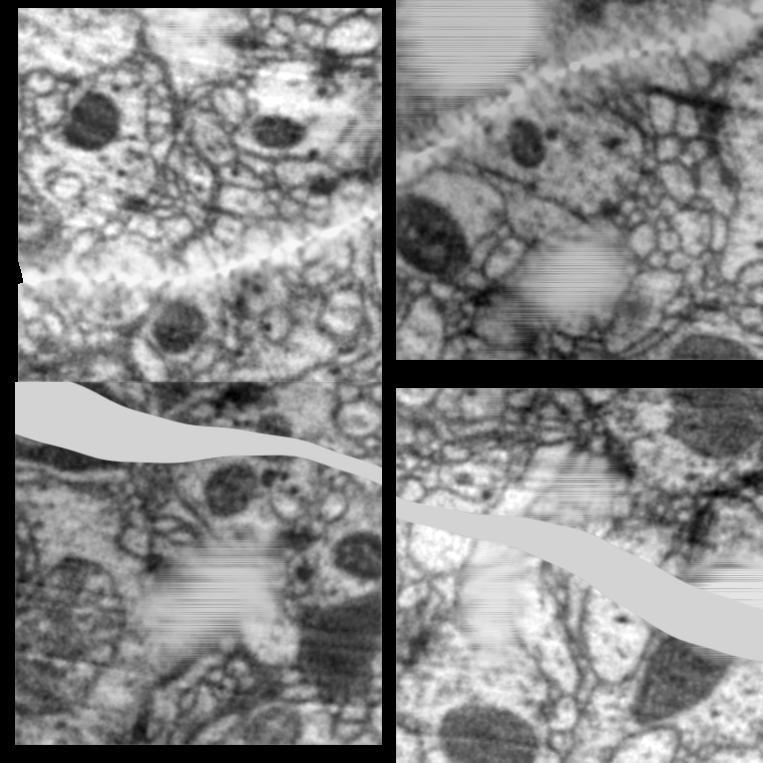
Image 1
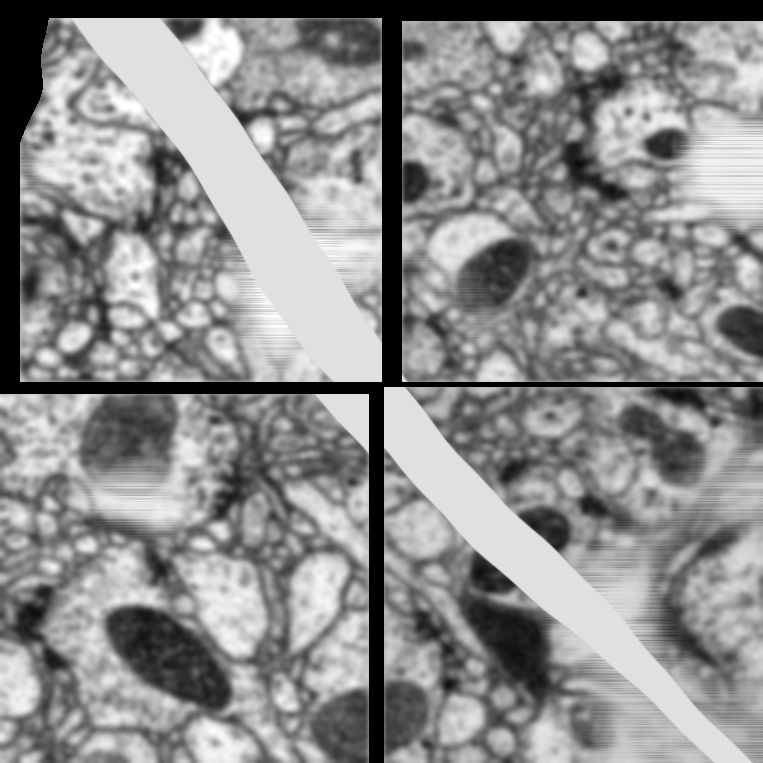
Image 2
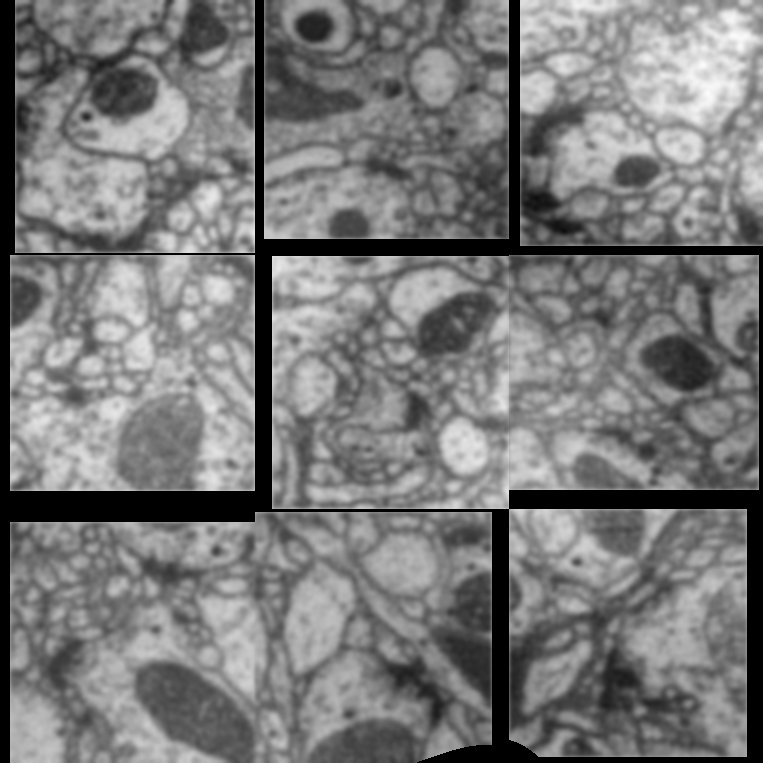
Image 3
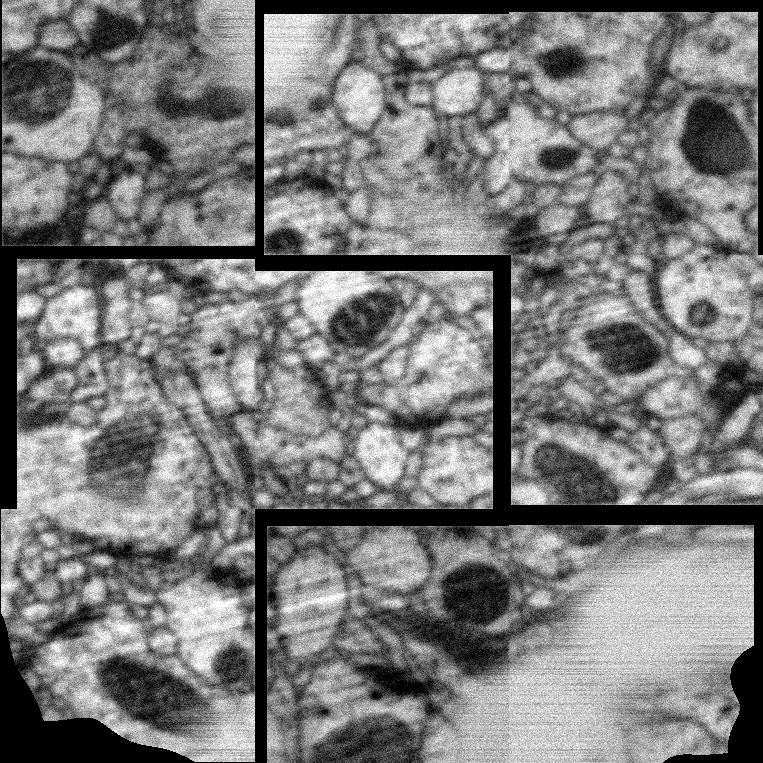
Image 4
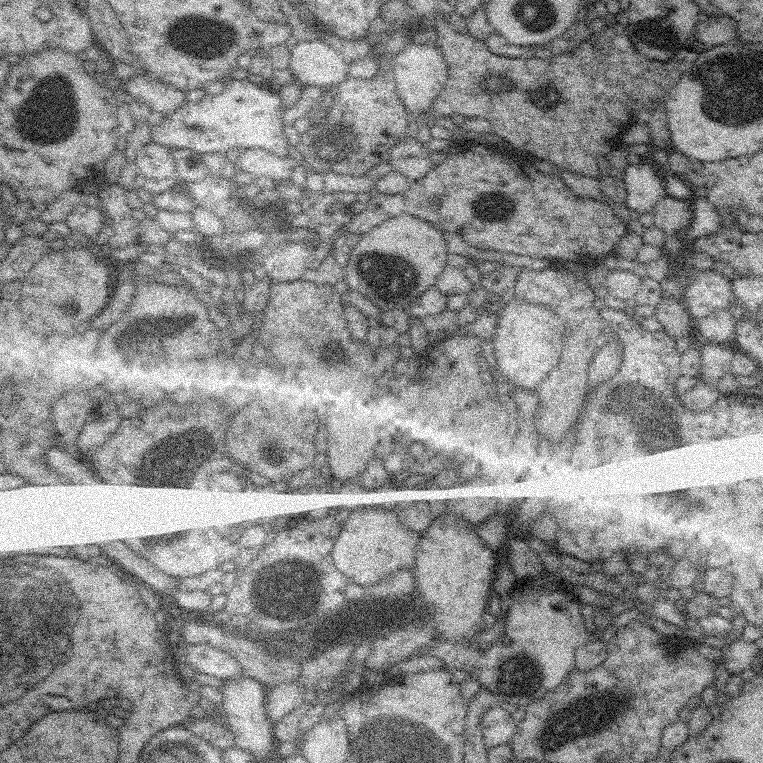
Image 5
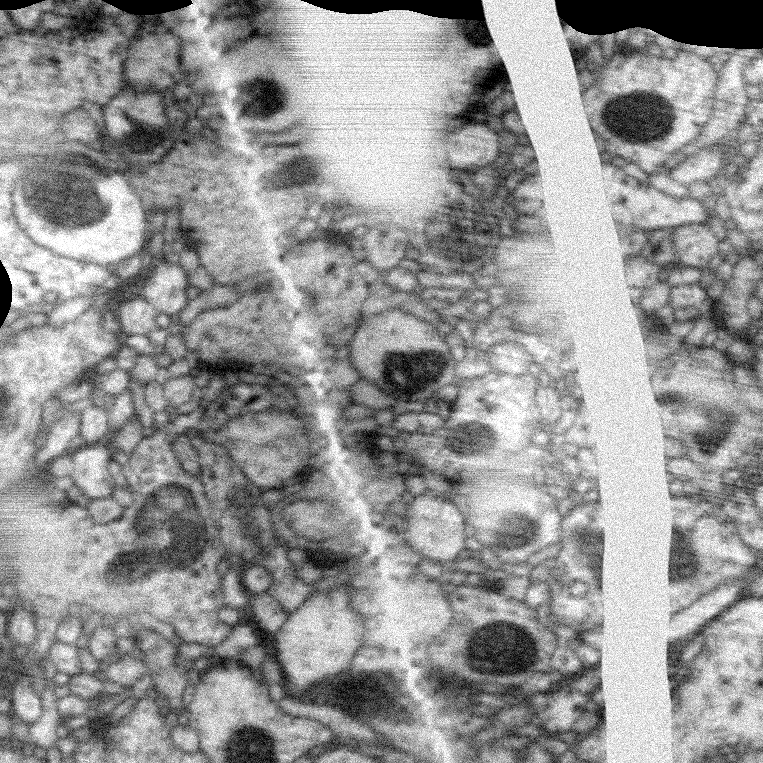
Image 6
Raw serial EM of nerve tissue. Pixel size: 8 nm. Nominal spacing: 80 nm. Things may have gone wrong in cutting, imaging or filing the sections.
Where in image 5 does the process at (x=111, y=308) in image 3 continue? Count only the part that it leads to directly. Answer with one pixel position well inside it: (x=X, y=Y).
(x=707, y=292)

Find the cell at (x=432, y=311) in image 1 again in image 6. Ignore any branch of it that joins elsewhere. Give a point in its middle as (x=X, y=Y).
(x=436, y=528)

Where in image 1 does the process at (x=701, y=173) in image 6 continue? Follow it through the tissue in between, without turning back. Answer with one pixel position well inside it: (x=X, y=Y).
(x=231, y=104)

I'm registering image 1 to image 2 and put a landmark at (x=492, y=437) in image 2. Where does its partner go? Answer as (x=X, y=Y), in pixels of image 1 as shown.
(x=408, y=460)

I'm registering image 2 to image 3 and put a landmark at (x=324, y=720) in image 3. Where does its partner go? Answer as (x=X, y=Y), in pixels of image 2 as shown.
(x=329, y=681)

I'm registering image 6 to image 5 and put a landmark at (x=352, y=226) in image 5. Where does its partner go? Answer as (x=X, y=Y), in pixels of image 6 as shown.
(x=443, y=320)

